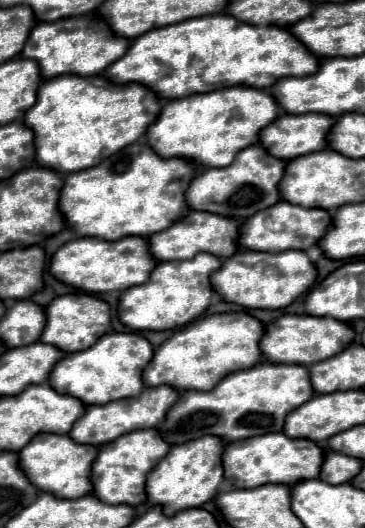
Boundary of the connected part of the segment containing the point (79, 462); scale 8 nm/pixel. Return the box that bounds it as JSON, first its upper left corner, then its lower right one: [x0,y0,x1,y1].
[20,433,98,499]

